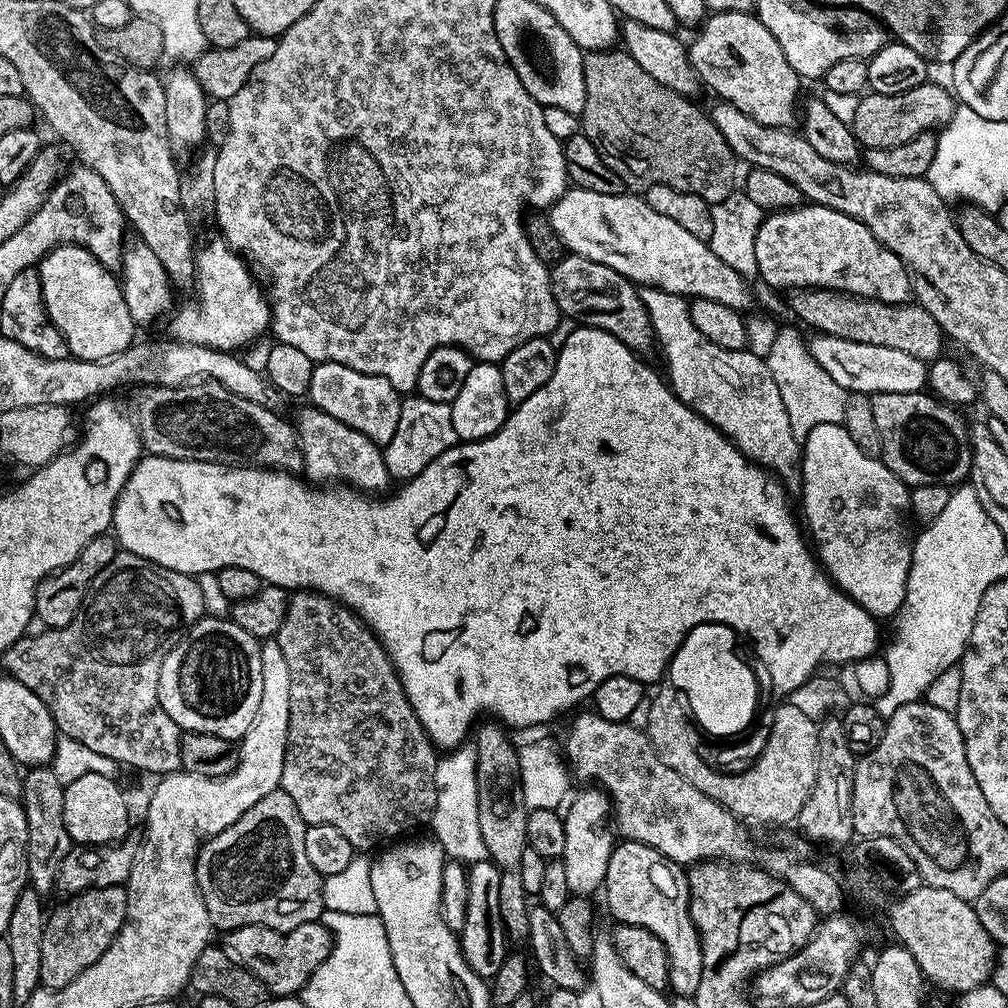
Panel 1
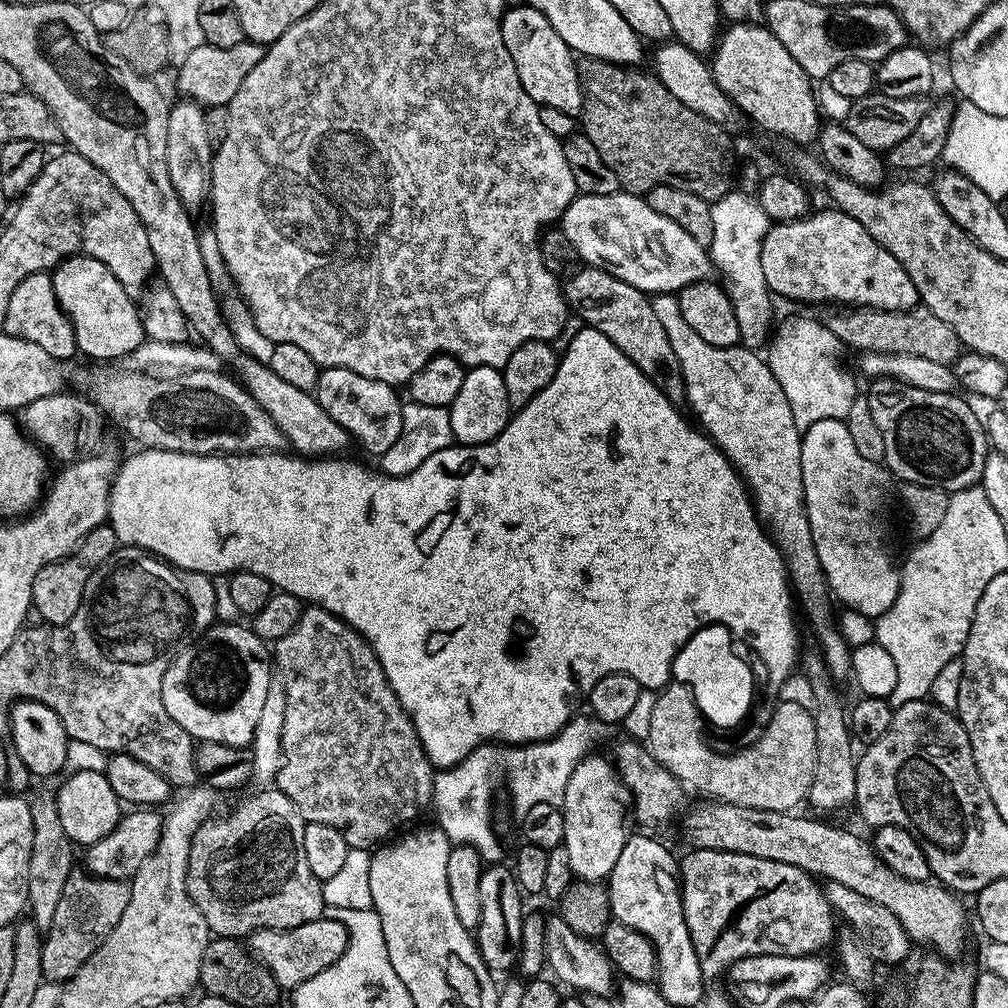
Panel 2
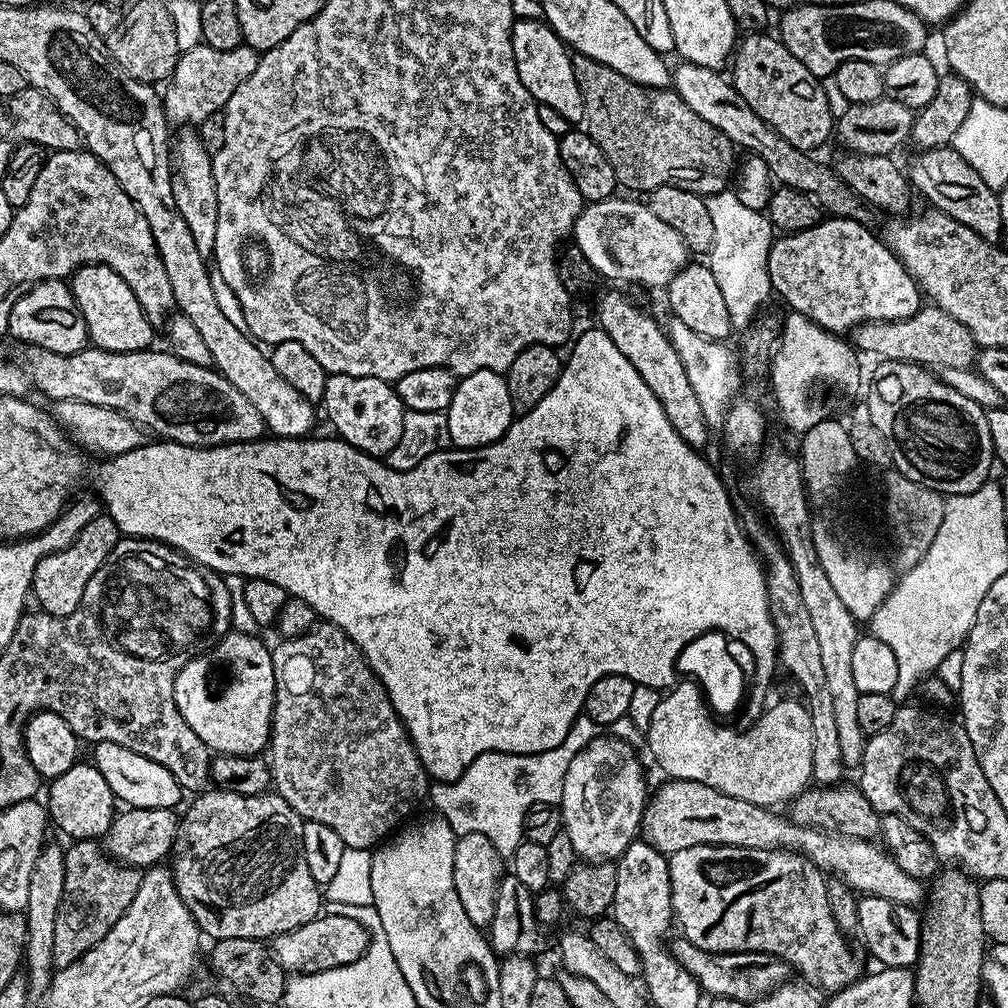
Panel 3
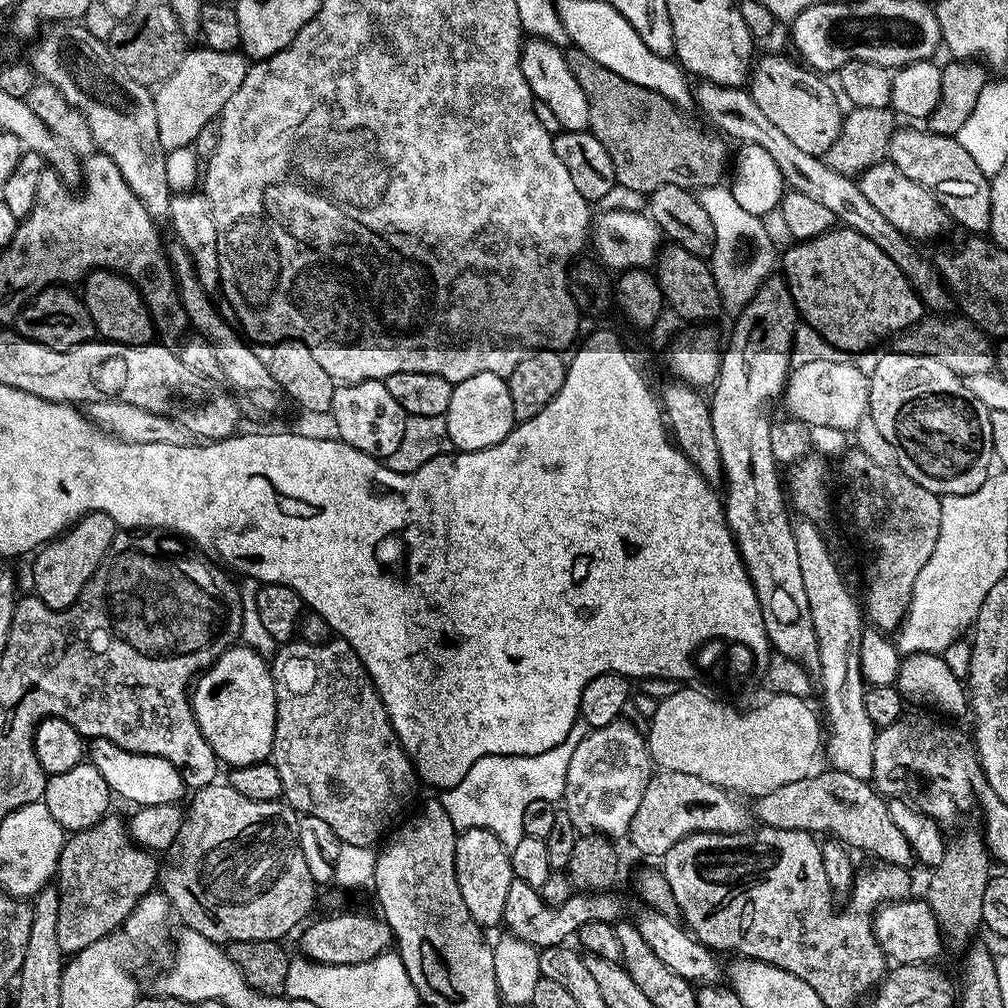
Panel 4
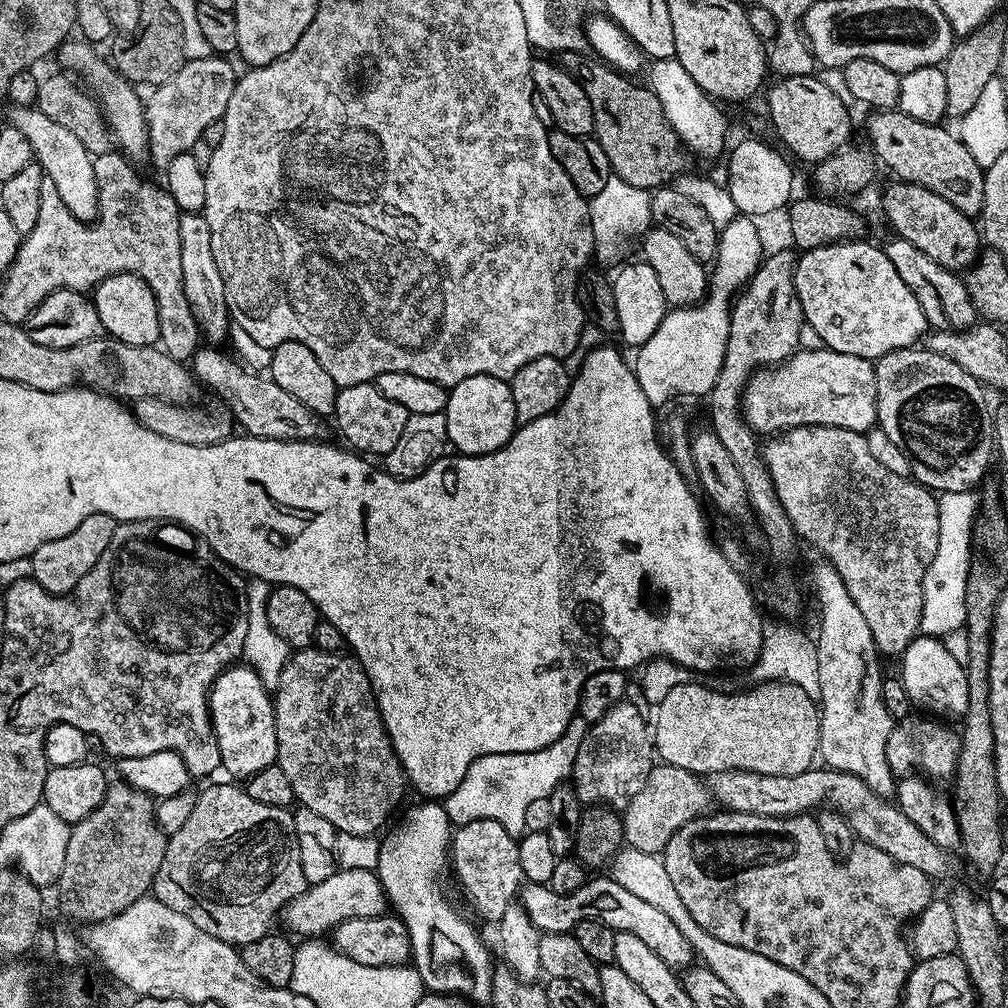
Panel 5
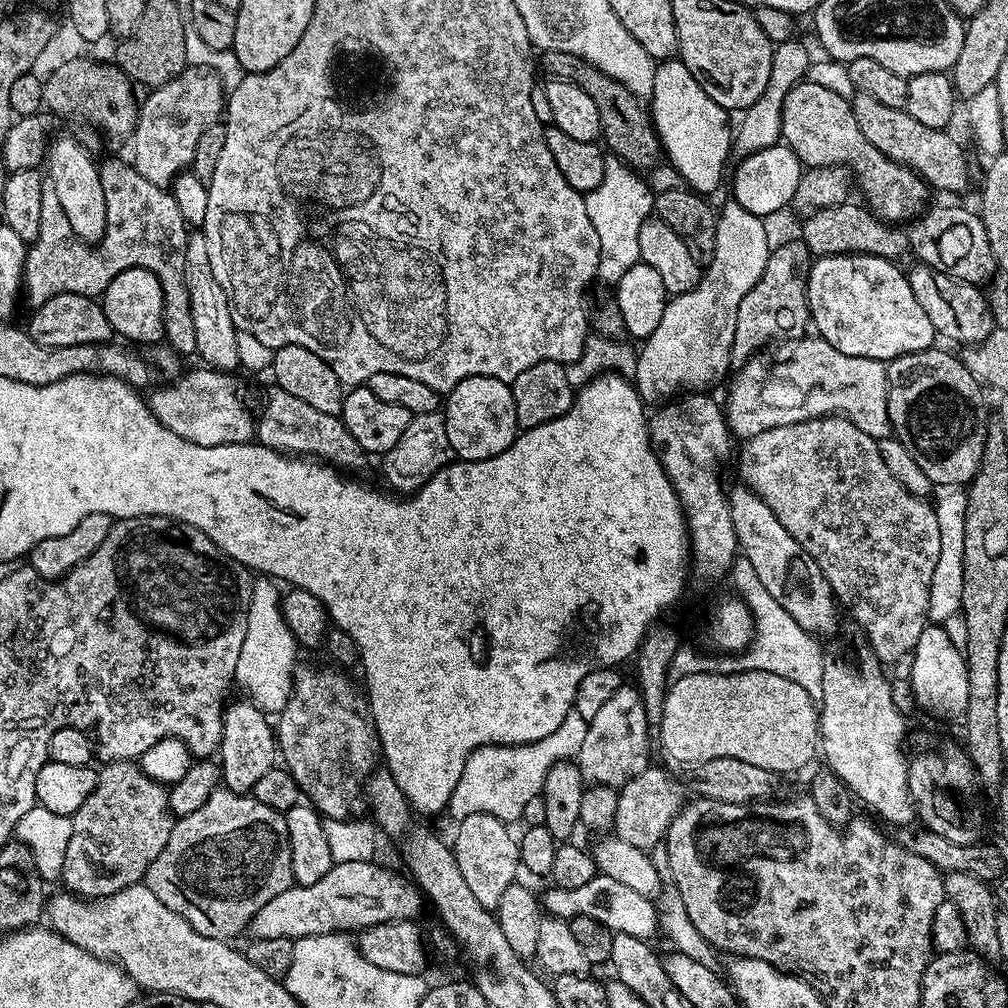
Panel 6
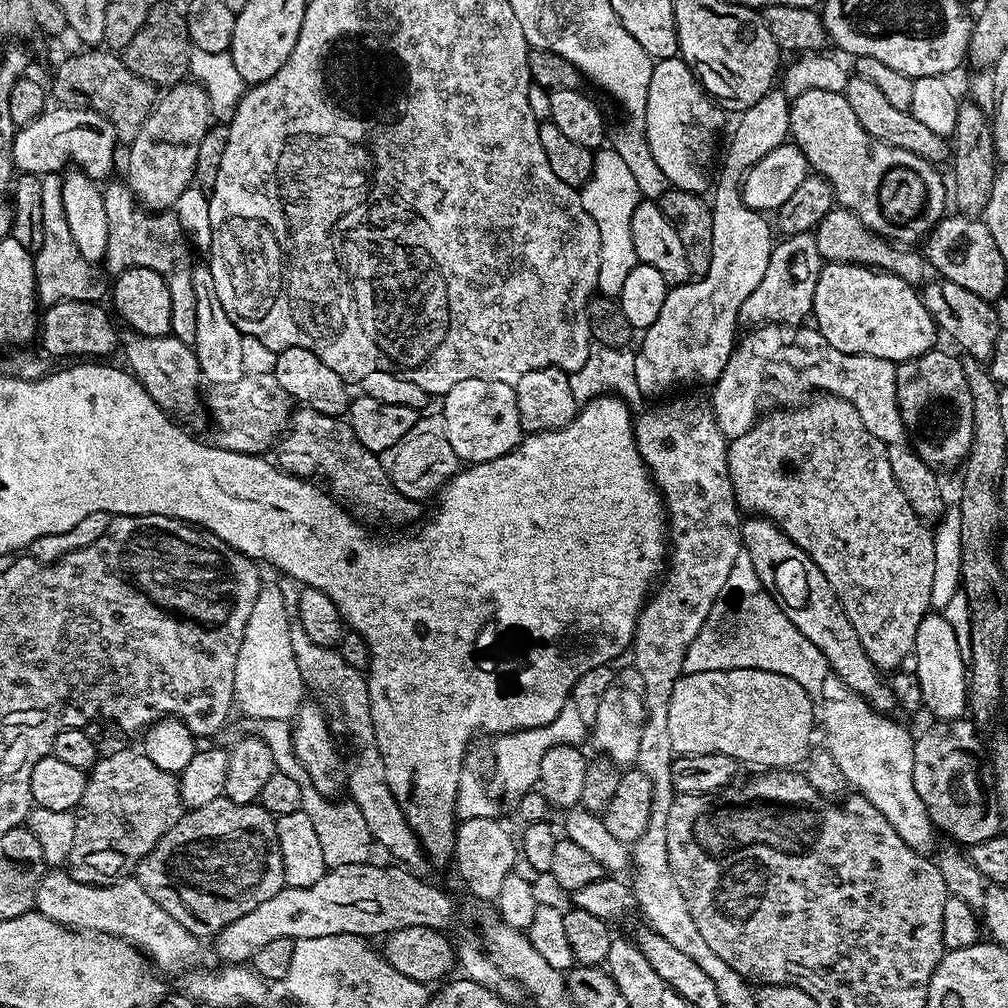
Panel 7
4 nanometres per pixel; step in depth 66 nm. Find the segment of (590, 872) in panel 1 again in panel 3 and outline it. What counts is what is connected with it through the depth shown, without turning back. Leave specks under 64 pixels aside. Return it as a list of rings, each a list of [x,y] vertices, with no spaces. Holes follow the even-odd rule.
[[[600,734],[595,740],[578,753],[570,761],[562,784],[559,802],[562,830],[570,838],[570,846],[574,846],[577,857],[584,862],[615,862],[620,859],[637,839],[641,831],[640,823],[644,817],[644,806],[650,796],[650,788],[644,785],[644,768],[636,757],[637,749],[624,740],[611,734]]]

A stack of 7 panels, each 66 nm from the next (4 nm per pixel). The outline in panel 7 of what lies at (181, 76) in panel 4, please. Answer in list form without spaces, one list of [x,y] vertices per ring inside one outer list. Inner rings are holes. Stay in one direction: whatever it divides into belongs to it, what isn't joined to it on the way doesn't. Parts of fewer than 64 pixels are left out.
[[[181,82],[172,87],[165,87],[159,93],[152,113],[148,115],[146,122],[142,122],[138,134],[130,142],[129,148],[132,149],[128,152],[126,183],[145,208],[154,212],[175,209],[179,195],[193,183],[199,146],[212,119],[213,115],[206,90],[197,82]]]

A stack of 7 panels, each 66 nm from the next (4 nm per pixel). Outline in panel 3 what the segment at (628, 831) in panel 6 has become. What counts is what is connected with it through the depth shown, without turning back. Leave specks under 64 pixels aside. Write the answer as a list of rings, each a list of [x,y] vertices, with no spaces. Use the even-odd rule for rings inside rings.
[[[693,780],[663,781],[660,789],[651,793],[644,806],[644,817],[640,823],[643,839],[655,846],[660,852],[671,854],[678,850],[686,850],[686,846],[742,846],[743,848],[791,848],[803,852],[809,860],[815,862],[825,873],[844,879],[852,887],[852,891],[865,896],[886,898],[895,904],[919,905],[925,899],[926,888],[919,880],[915,880],[879,843],[871,840],[859,840],[849,836],[840,836],[837,832],[824,832],[820,828],[798,826],[787,815],[779,816],[779,811],[763,808],[754,802],[742,802],[742,798],[730,798],[730,794],[722,794],[722,790],[714,790],[714,786],[706,786]]]

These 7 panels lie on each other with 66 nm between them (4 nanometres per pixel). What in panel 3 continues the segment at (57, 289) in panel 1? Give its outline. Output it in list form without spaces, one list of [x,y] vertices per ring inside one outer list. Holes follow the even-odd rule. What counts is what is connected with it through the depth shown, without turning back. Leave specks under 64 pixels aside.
[[[87,263],[70,277],[72,297],[88,327],[88,339],[95,347],[111,352],[142,352],[149,347],[154,326],[146,318],[134,290],[105,264]]]

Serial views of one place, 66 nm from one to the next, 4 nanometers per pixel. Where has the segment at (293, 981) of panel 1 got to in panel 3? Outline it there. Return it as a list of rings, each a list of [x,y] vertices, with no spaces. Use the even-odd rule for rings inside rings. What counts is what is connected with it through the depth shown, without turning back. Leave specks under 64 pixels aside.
[[[323,913],[310,922],[298,926],[293,932],[283,932],[272,937],[270,941],[272,955],[283,966],[285,973],[321,972],[337,969],[338,966],[346,966],[358,960],[368,946],[370,934],[352,917],[355,915],[341,913]]]

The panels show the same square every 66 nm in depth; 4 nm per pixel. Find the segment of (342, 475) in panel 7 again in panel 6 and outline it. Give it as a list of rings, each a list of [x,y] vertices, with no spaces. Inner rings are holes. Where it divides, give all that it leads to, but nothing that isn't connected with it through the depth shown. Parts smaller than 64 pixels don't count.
[[[272,386],[264,396],[265,408],[255,417],[255,439],[270,450],[282,452],[297,458],[315,458],[337,470],[360,468],[366,459],[366,453],[350,430],[346,430],[344,421],[334,414],[326,414],[315,406],[286,394],[286,390]]]

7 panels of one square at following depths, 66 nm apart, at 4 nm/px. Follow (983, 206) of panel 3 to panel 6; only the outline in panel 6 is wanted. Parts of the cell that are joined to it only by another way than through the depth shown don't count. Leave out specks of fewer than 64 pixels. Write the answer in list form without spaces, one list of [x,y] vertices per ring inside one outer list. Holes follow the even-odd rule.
[[[865,92],[852,99],[854,118],[870,146],[878,146],[886,158],[904,164],[913,172],[918,172],[924,183],[940,192],[964,192],[968,188],[968,160],[964,148],[951,136],[951,131],[942,128],[922,126],[905,109],[885,106]]]

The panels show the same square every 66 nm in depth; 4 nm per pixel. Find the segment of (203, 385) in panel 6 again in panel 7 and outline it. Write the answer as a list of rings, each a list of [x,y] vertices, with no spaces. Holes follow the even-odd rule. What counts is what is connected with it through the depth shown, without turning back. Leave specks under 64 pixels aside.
[[[245,374],[233,384],[214,384],[207,389],[208,412],[212,415],[212,424],[216,433],[210,436],[211,443],[217,448],[231,452],[245,452],[258,456],[268,451],[279,441],[285,422],[291,420],[294,401],[282,386],[278,386],[275,375]]]

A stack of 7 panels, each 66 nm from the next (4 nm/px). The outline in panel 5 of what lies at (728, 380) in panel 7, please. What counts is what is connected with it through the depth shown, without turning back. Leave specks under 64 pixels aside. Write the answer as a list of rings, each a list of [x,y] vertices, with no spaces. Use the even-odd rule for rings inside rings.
[[[832,348],[798,350],[784,363],[759,369],[752,373],[742,397],[744,420],[757,434],[779,434],[789,428],[807,424],[838,426],[867,434],[876,422],[876,369],[873,361],[854,354],[842,354]]]

